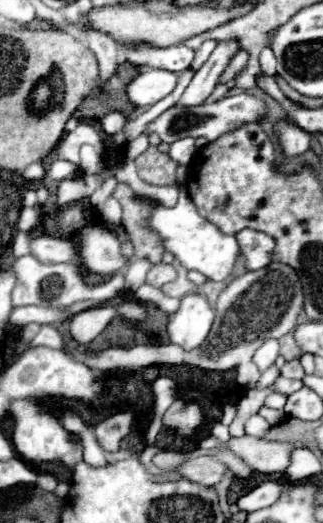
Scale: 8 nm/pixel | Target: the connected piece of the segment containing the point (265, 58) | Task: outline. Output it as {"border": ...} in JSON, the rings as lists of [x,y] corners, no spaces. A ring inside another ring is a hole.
{"border":[[[271,47],[261,51],[259,63],[261,63],[261,69],[263,69],[265,75],[275,75],[275,55],[273,55],[273,49]]]}

